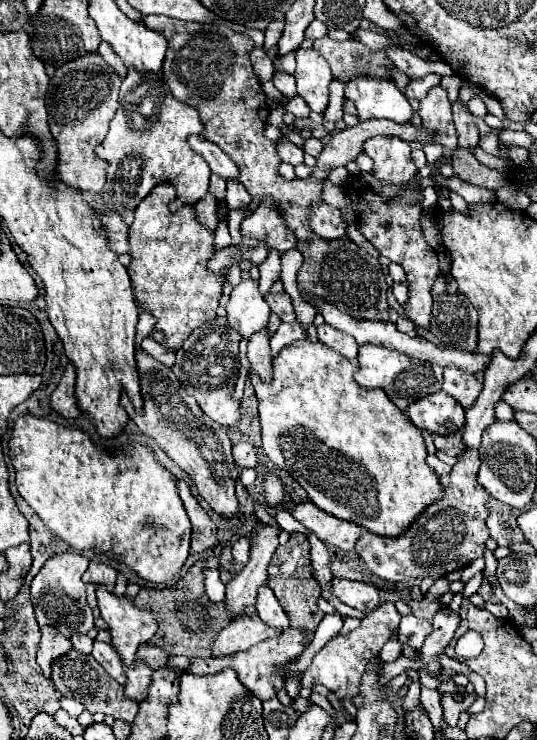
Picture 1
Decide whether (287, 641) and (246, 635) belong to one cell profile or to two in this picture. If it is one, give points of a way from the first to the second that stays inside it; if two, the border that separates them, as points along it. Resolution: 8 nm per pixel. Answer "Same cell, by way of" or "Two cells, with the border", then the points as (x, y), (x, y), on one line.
Two cells, with the border (212, 656), (222, 657), (248, 651), (251, 647), (263, 641), (279, 637), (281, 632)

